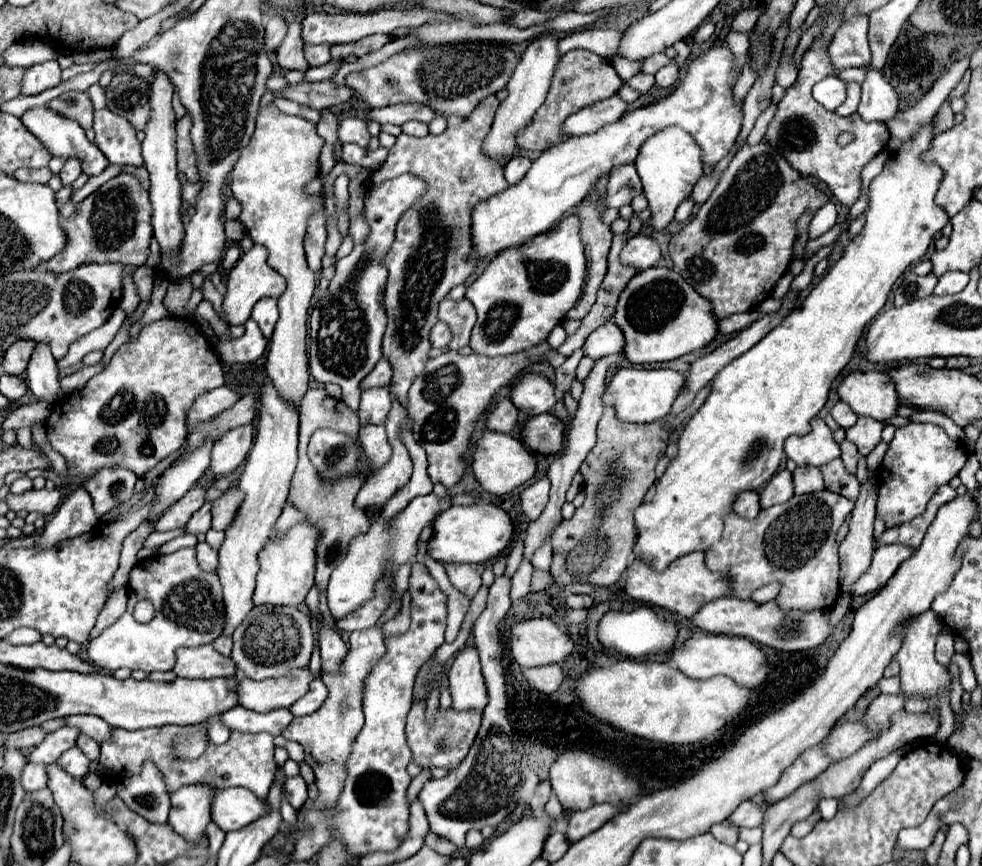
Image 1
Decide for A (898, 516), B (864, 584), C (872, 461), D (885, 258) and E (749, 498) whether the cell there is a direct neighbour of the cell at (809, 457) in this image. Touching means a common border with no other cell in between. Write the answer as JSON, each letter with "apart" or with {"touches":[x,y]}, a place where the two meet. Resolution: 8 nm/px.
{"A":"apart","B":"apart","C":"apart","D":{"touches":[796,434]},"E":"apart"}

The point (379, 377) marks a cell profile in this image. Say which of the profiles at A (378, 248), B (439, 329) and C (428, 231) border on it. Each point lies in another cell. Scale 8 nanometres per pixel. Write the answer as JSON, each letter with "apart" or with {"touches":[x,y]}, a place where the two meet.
{"A":{"touches":[369,371]},"B":"apart","C":{"touches":[390,367]}}

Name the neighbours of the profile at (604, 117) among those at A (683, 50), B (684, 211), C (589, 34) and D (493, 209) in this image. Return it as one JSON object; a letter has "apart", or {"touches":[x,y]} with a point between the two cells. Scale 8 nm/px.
{"A":"apart","B":"apart","C":"apart","D":{"touches":[598,130]}}

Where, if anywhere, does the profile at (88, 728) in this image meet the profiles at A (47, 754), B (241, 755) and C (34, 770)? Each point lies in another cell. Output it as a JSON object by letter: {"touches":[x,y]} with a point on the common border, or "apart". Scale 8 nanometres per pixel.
{"A":{"touches":[73,727]},"B":{"touches":[107,736]},"C":"apart"}

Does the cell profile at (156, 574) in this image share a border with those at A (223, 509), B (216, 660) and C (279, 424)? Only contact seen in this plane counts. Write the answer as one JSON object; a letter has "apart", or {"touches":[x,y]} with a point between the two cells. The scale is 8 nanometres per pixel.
{"A":"apart","B":{"touches":[186,646]},"C":{"touches":[223,602]}}

